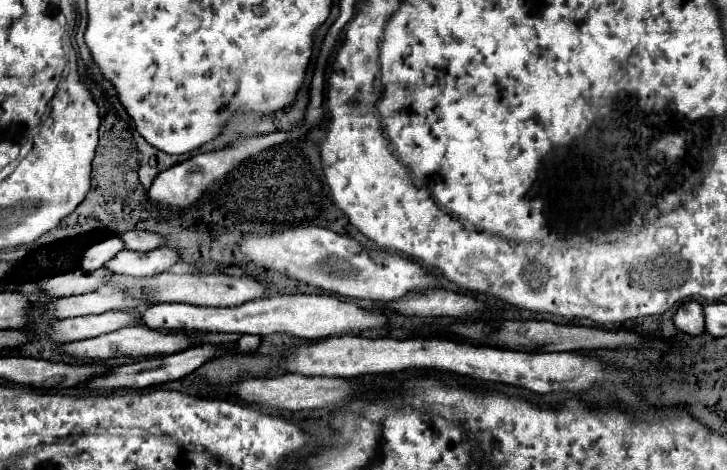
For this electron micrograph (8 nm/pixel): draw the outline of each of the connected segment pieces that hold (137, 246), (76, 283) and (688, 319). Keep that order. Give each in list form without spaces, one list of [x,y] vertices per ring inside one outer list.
[[[130,230],[120,234],[120,238],[124,240],[128,250],[140,250],[140,252],[148,252],[166,244],[164,236],[156,232],[148,232],[148,230]]]
[[[98,268],[96,272],[84,272],[76,270],[70,274],[54,276],[44,284],[44,290],[50,296],[74,296],[74,294],[86,294],[86,292],[96,292],[100,286],[108,282],[112,272],[108,268]]]
[[[688,300],[684,302],[676,314],[674,314],[674,324],[678,330],[690,334],[690,336],[698,336],[704,334],[704,310],[702,304],[696,300]]]

